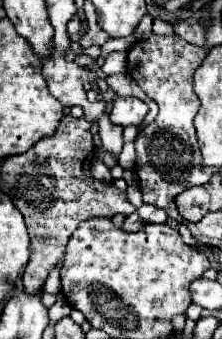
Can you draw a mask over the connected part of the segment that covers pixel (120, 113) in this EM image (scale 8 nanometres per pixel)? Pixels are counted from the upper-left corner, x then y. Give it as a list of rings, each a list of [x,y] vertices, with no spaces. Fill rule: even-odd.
[[[118,97],[110,111],[110,121],[120,127],[140,127],[148,113],[148,105],[136,97]]]

